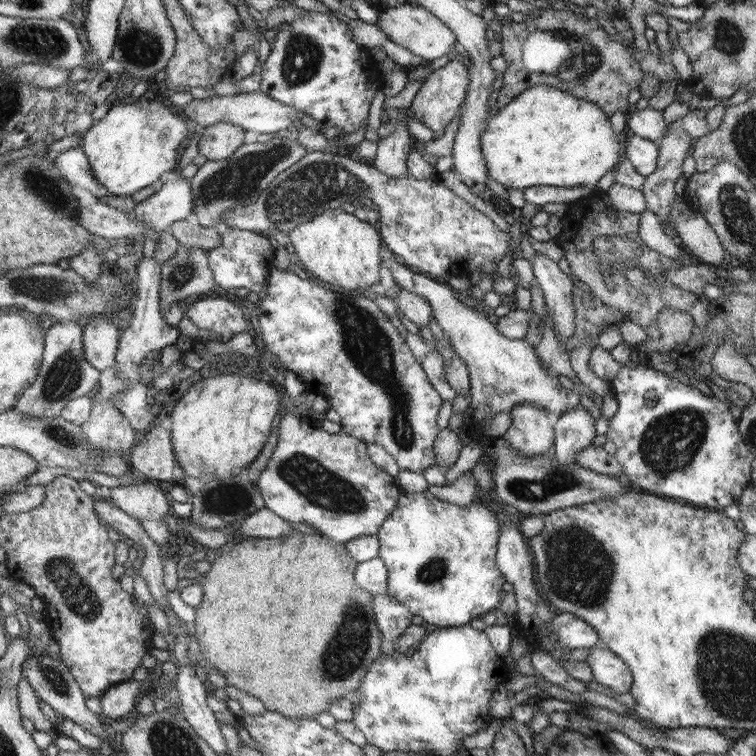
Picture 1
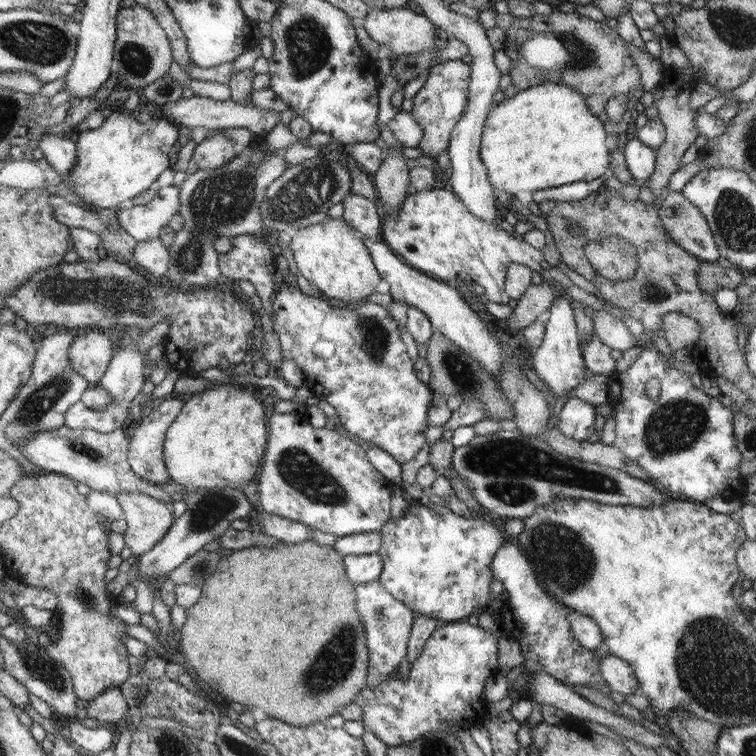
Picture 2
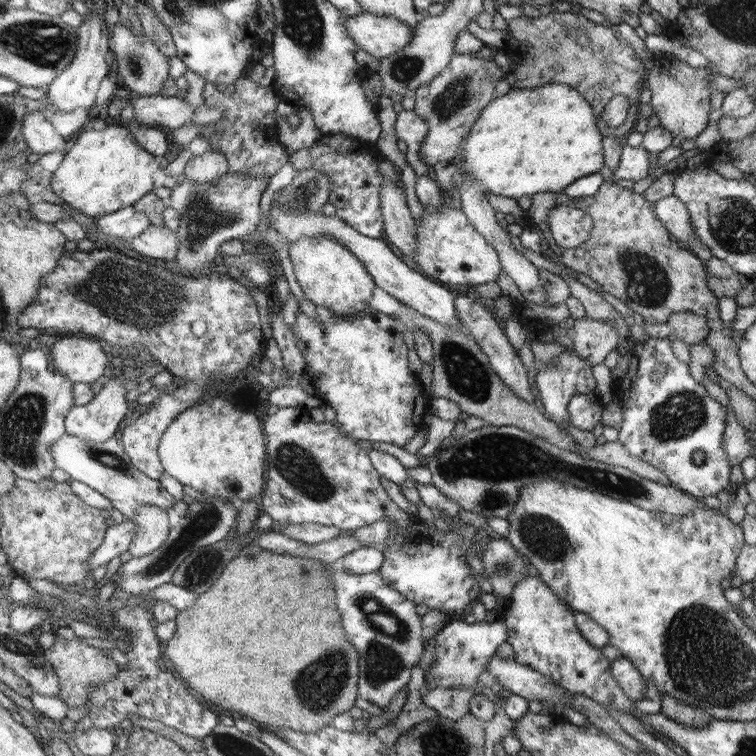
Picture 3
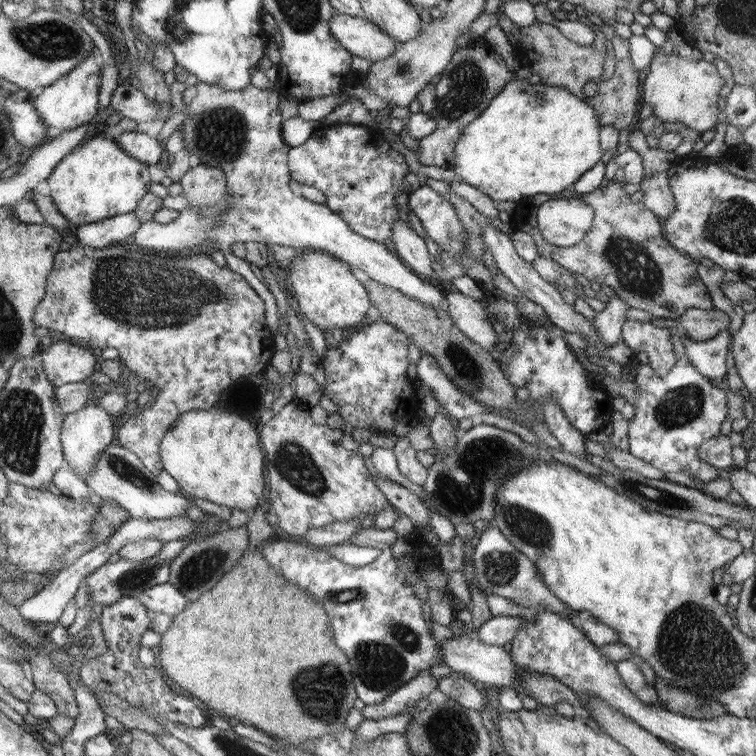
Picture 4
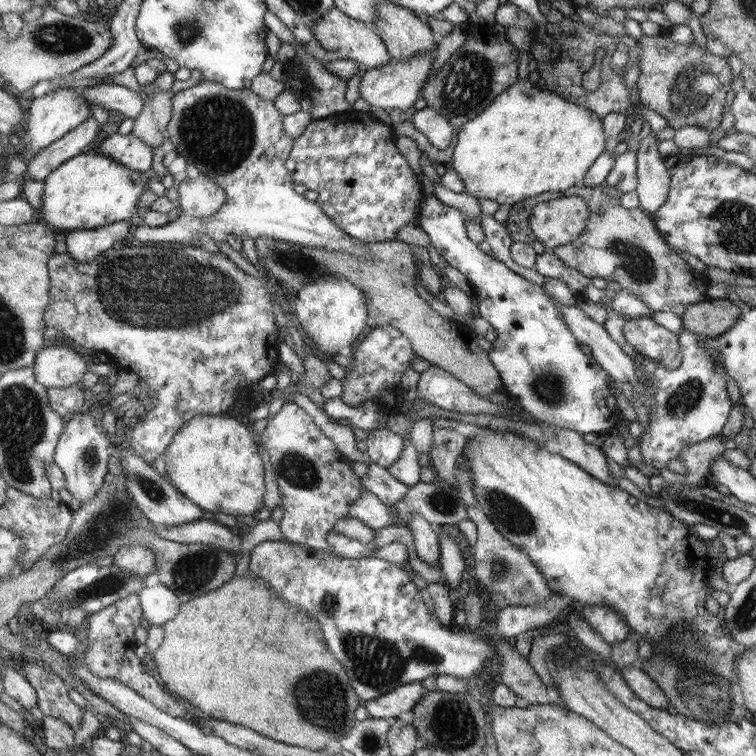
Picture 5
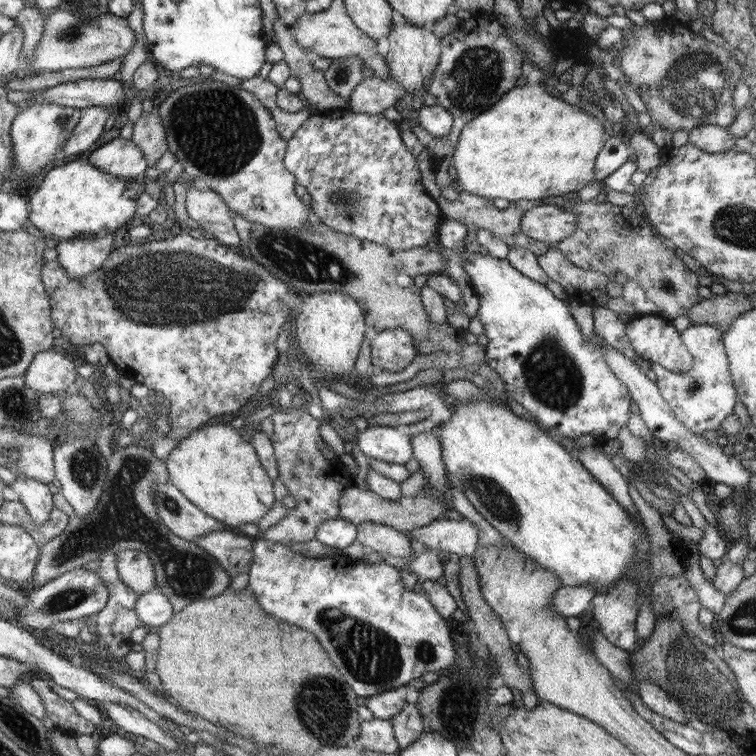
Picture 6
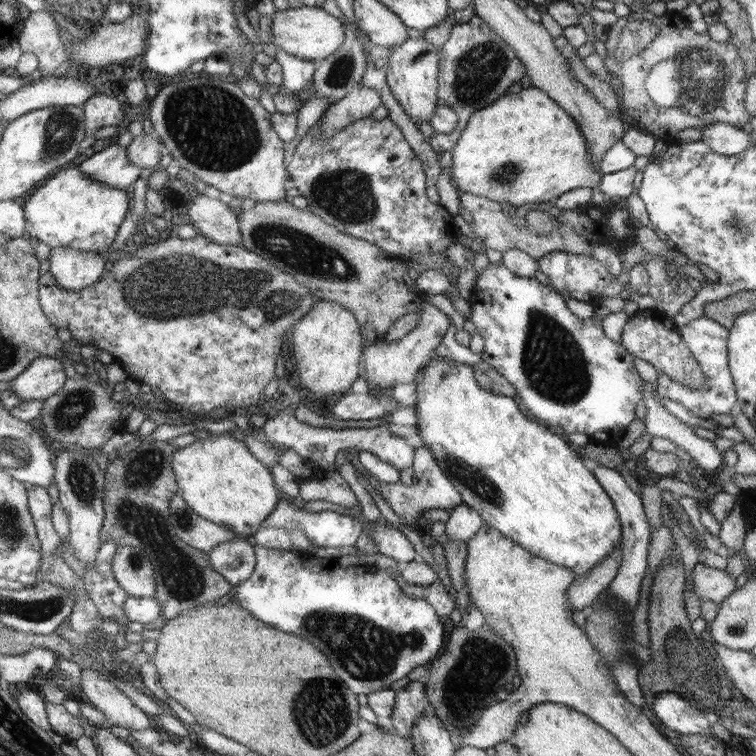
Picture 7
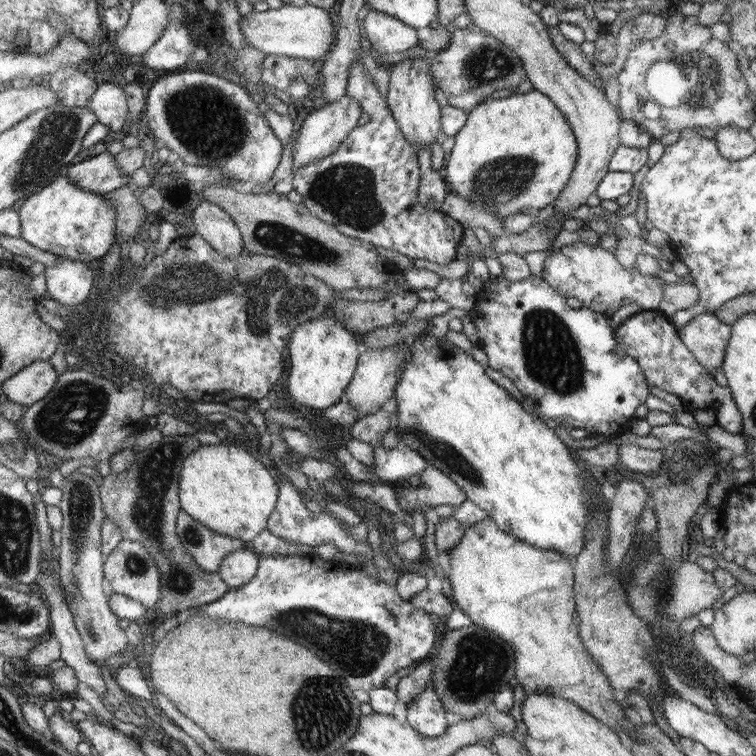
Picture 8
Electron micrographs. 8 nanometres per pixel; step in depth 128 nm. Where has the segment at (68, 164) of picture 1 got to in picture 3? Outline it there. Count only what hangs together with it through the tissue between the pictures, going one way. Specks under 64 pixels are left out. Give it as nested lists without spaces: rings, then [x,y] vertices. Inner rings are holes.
[[[43,110],[26,113],[21,125],[22,136],[24,136],[22,141],[28,146],[28,152],[42,155],[64,150],[66,138],[56,133],[48,119],[48,114]]]

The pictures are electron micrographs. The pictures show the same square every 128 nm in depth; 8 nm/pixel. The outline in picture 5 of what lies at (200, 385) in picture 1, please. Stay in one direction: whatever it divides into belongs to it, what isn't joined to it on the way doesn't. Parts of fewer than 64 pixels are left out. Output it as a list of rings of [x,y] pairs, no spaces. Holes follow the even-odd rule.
[[[226,414],[214,416],[195,416],[178,434],[169,448],[164,452],[164,460],[167,466],[168,478],[174,486],[181,490],[186,498],[197,503],[210,515],[215,512],[224,512],[230,516],[248,516],[258,512],[264,506],[264,466],[258,454],[256,441],[252,439],[252,432],[248,426],[234,417]]]

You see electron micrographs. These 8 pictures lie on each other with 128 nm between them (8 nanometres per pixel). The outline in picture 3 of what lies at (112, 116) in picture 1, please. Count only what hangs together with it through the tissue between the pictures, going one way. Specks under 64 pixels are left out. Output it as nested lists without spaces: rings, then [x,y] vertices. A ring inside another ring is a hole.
[[[108,121],[107,127],[103,130],[86,129],[79,134],[72,149],[64,155],[58,169],[52,173],[52,190],[66,204],[90,218],[125,209],[152,191],[152,174],[158,170],[158,162],[154,157],[162,157],[165,152],[168,152],[170,144],[166,133],[162,133],[156,127],[129,126],[119,121]]]

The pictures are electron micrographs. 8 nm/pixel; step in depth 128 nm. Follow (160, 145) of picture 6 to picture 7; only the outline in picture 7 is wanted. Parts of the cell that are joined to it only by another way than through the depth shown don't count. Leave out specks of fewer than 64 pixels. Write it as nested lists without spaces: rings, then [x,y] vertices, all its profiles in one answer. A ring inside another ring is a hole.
[[[153,131],[151,134],[146,134],[144,132],[142,135],[134,137],[125,149],[130,162],[148,172],[163,168],[159,164],[162,156],[158,151],[160,150],[160,143],[162,142],[157,133]]]

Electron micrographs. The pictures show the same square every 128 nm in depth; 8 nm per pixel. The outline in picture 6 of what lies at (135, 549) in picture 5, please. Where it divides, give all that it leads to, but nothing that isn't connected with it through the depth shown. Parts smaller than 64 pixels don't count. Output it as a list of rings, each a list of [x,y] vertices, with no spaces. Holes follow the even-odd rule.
[[[122,550],[116,555],[117,572],[120,580],[137,595],[154,590],[156,572],[153,559],[141,550]]]

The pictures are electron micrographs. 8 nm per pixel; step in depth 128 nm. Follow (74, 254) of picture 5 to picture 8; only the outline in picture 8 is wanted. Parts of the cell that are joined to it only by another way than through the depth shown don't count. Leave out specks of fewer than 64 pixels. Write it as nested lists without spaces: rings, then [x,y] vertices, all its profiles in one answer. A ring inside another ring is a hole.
[[[59,257],[59,263],[46,266],[43,273],[48,295],[62,305],[78,307],[90,296],[94,274],[86,262]]]

